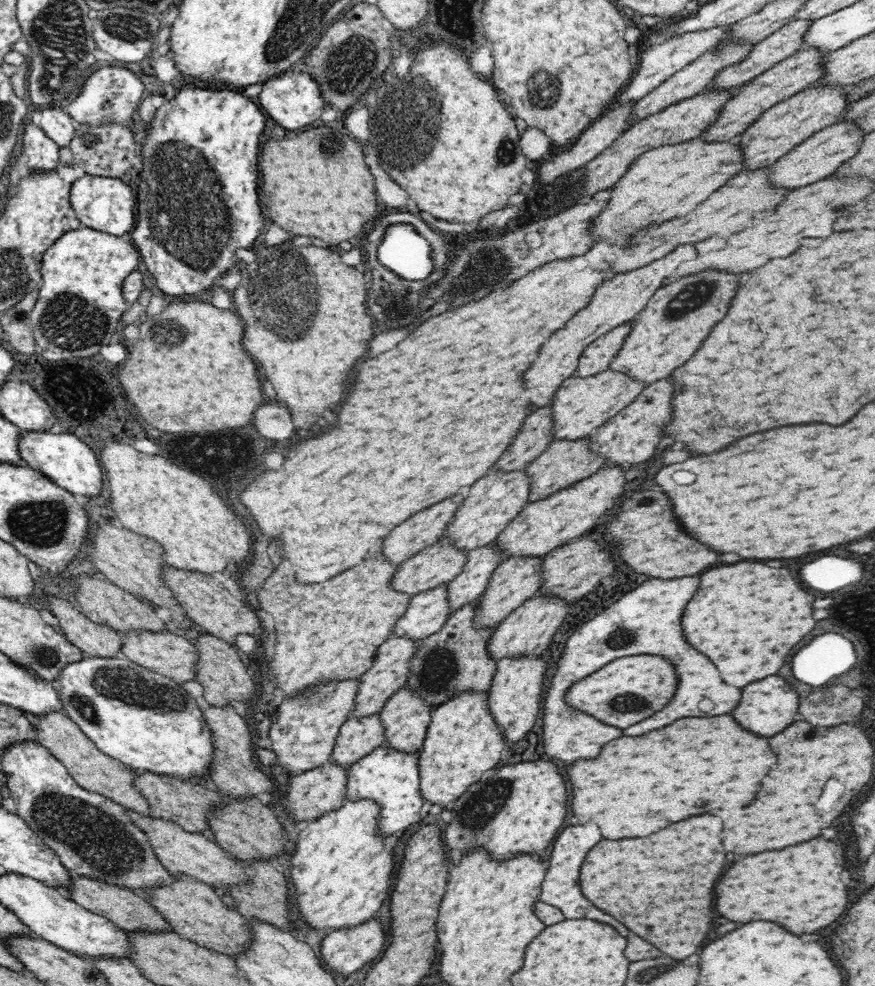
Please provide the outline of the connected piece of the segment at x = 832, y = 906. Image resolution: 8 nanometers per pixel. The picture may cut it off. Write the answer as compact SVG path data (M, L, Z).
M822 838L778 852L746 856L728 868L716 884L716 912L738 924L768 920L796 932L796 936L812 934L838 920L848 906L848 888L838 880L842 870L846 870L844 848Z

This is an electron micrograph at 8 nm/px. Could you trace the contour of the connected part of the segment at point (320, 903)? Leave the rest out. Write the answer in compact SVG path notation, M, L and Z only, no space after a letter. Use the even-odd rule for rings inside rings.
M354 800L346 802L342 807L324 812L320 818L300 826L298 841L293 854L290 855L290 877L288 882L294 884L292 892L298 916L306 928L331 932L340 928L352 928L365 921L372 920L380 910L382 902L392 888L394 876L394 859L392 850L386 850L384 838L377 832L377 818L381 808L374 800Z

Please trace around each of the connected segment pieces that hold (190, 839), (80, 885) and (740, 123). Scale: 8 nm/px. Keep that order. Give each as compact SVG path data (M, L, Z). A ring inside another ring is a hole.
M126 809L130 820L147 836L152 850L156 853L159 862L174 876L188 876L194 880L210 886L228 890L236 885L249 883L251 878L244 871L240 861L232 857L218 843L212 842L198 833L189 833L179 824L162 818L144 816Z
M80 877L72 878L71 887L65 891L65 895L74 899L82 908L96 913L97 915L104 916L108 920L111 920L118 928L128 931L148 931L148 933L160 933L164 931L170 931L171 926L164 920L164 917L149 903L148 900L140 898L134 892L125 889L124 887L118 887L108 882L101 882L100 880L92 879L80 879Z
M802 48L790 58L778 62L760 76L753 78L749 83L745 83L735 95L731 96L731 99L723 104L719 110L718 118L711 125L708 125L698 137L704 142L734 141L763 112L818 81L823 75L821 64L824 63L824 55L827 54L820 52L817 48Z

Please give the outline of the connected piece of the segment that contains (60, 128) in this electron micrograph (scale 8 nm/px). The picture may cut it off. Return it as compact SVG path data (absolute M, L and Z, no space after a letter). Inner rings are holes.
M63 107L31 108L28 120L38 125L58 146L69 146L77 122Z

